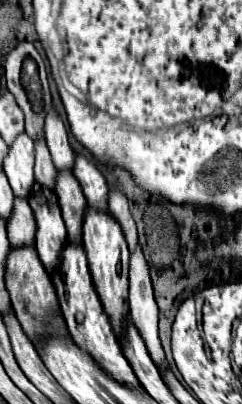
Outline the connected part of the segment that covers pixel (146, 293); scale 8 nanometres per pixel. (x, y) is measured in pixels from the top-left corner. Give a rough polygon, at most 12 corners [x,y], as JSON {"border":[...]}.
{"border":[[142,246],[130,254],[130,316],[156,366],[158,306]]}

